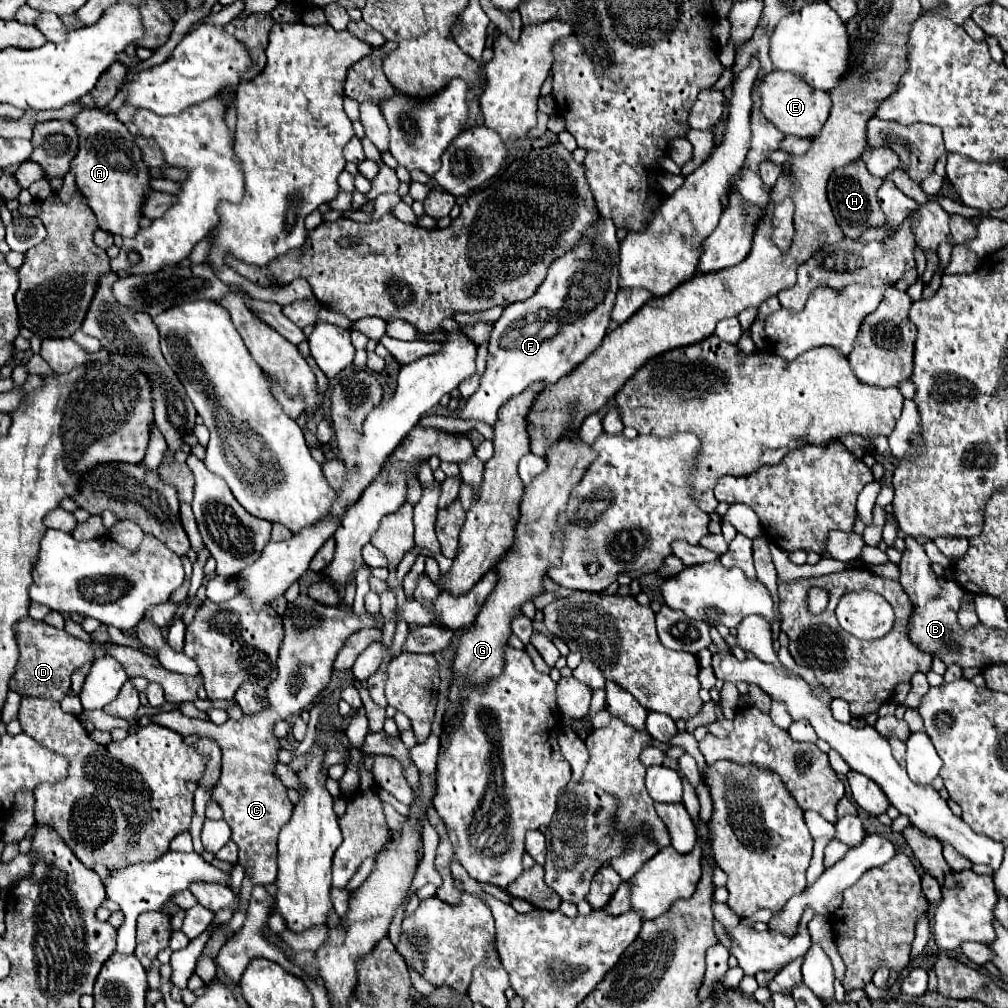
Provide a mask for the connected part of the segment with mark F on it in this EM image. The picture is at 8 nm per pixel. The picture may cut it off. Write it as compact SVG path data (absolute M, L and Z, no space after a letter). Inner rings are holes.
M598 219L598 225L586 233L570 253L564 253L562 259L554 261L548 269L546 279L536 289L532 297L520 303L512 303L504 309L502 317L494 323L488 347L488 363L482 375L480 389L466 399L466 405L460 409L462 419L480 419L488 425L494 425L498 419L498 409L514 395L522 393L530 383L546 383L552 385L560 377L568 375L576 365L580 365L590 353L598 349L602 343L606 329L610 325L610 309L614 305L614 297L618 293L618 239L614 239L614 223L608 219ZM542 311L558 313L562 325L542 325Z

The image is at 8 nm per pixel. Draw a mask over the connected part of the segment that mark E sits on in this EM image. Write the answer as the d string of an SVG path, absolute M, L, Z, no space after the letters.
M772 71L760 85L762 95L762 113L768 121L772 121L782 133L796 137L816 137L830 115L830 95L826 91L810 89L806 81L800 77L792 77L792 73Z

